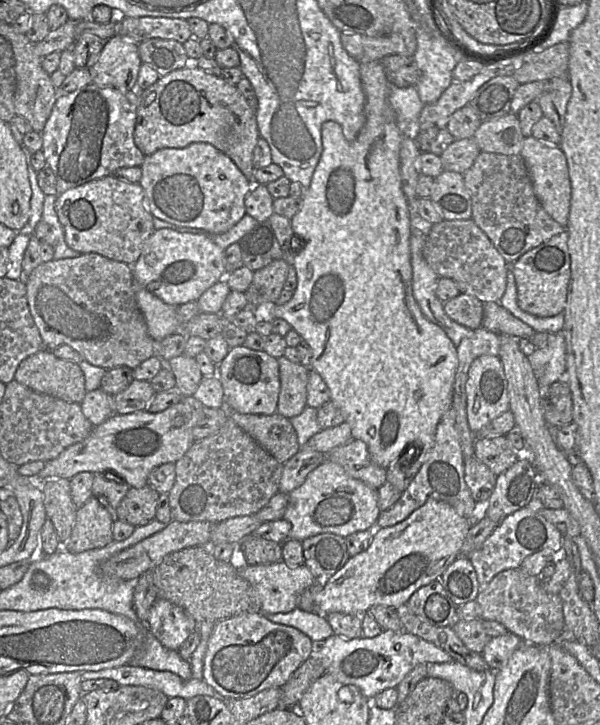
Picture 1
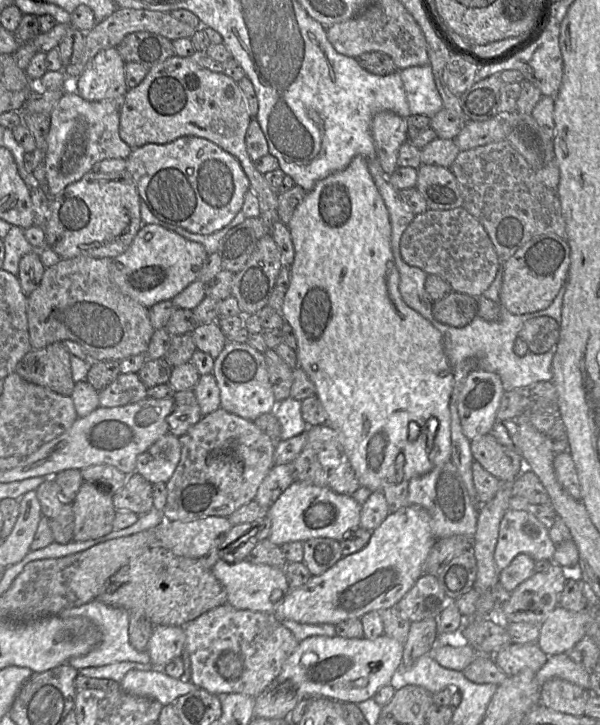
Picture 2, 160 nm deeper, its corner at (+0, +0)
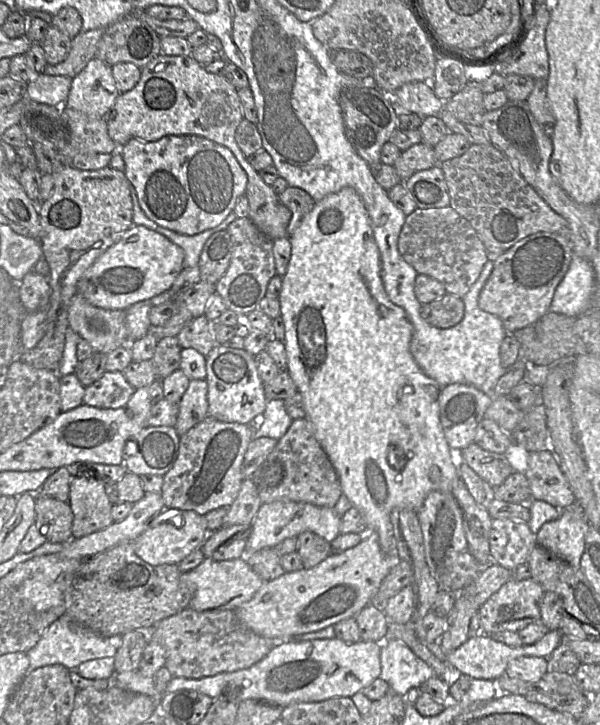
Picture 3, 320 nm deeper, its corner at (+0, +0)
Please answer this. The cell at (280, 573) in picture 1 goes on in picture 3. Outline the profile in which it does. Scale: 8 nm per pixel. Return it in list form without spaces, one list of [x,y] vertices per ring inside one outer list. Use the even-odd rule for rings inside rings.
[[[245,556],[225,561],[205,558],[199,566],[184,572],[184,575],[193,592],[189,608],[196,611],[235,610],[249,601],[264,583],[250,567]]]

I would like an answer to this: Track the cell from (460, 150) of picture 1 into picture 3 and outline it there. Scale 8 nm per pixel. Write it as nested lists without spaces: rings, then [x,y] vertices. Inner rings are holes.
[[[418,143],[403,151],[394,164],[402,180],[408,180],[416,172],[438,165],[434,147]]]

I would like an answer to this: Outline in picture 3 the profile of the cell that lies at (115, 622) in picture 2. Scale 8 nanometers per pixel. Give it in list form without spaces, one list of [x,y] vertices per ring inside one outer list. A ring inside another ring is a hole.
[[[62,616],[44,631],[37,644],[27,652],[30,660],[29,671],[53,664],[61,664],[74,670],[86,661],[114,657],[121,645],[121,635],[105,637],[72,623],[67,616]]]

